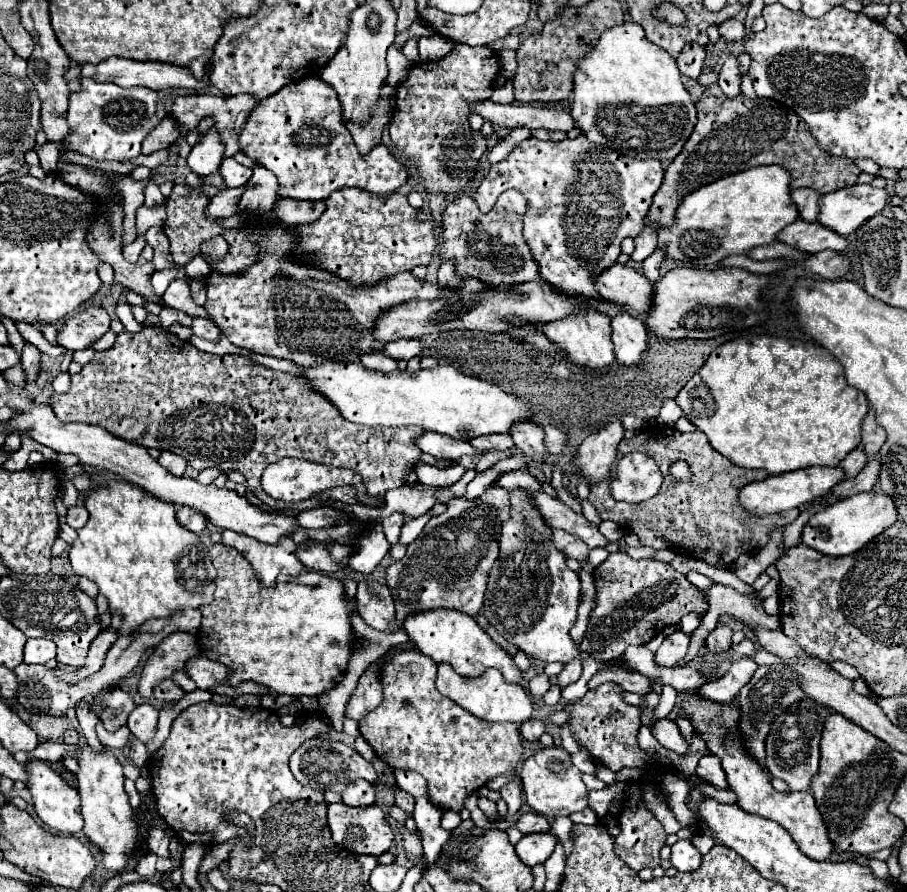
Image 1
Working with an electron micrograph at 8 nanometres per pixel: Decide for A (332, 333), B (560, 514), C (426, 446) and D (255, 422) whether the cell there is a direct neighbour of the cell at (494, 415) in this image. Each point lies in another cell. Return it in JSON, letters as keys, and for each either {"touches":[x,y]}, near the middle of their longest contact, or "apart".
{"A":{"touches":[328,361]},"B":"apart","C":{"touches":[446,435]},"D":{"touches":[349,420]}}

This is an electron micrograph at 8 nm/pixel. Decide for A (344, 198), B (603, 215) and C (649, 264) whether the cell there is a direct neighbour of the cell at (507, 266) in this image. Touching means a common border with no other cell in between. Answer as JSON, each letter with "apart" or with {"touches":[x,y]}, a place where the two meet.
{"A":{"touches":[439,241]},"B":{"touches":[522,220]},"C":"apart"}

